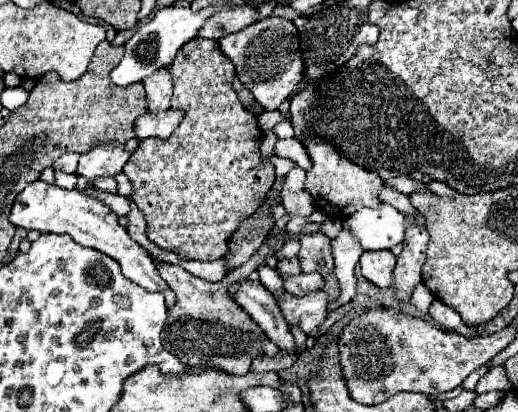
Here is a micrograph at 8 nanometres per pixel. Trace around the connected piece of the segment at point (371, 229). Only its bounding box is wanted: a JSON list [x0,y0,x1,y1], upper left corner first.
[345,202,411,250]

